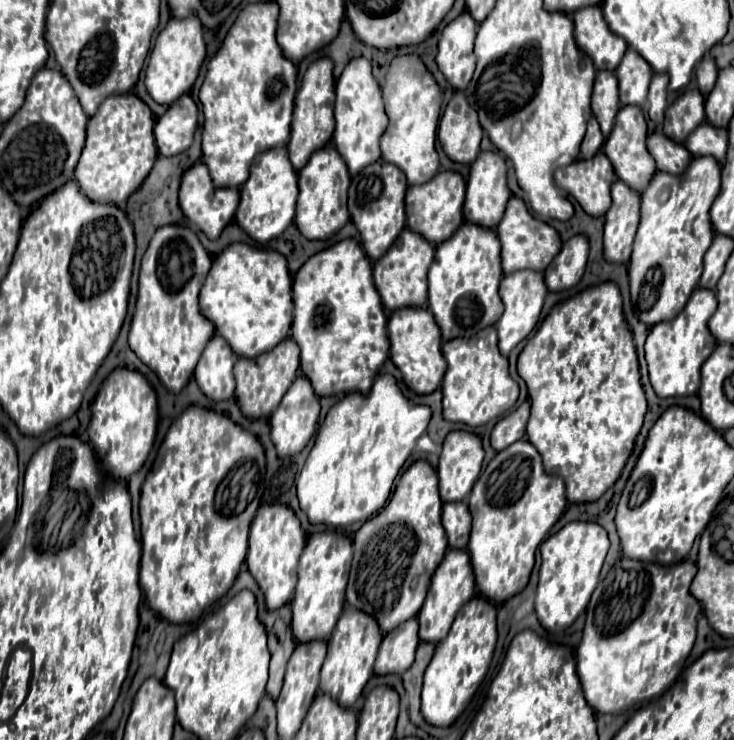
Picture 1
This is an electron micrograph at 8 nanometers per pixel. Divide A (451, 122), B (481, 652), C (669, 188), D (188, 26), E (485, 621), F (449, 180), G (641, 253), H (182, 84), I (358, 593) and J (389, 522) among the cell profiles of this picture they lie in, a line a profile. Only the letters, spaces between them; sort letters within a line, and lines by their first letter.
A
B E
C G
D H
F
I J

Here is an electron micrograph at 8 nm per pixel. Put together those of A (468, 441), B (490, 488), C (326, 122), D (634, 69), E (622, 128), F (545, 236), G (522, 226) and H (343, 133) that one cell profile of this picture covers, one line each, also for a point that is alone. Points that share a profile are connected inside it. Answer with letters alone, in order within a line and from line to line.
A
B
C
D
E
F G
H

